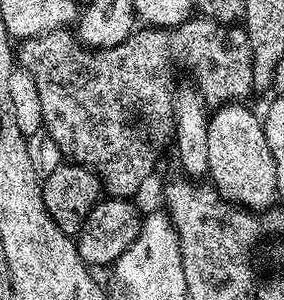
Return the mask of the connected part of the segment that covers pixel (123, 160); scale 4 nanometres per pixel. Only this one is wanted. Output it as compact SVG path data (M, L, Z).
M192 17L181 26L174 29L142 29L136 30L127 38L127 42L118 43L115 47L101 47L98 49L84 49L77 42L76 36L70 30L60 29L58 31L50 31L44 35L38 35L32 39L22 40L17 47L17 63L22 70L29 73L29 77L33 77L33 82L37 85L37 93L41 96L41 117L43 118L43 130L49 137L53 137L53 141L57 141L57 149L61 149L64 160L76 163L82 167L87 167L94 171L101 180L101 187L104 192L112 199L131 199L139 191L139 186L143 183L143 178L147 175L147 170L155 163L155 151L151 148L151 143L147 139L143 139L142 131L135 128L131 124L131 118L139 115L139 119L143 122L144 127L151 135L159 135L163 130L170 128L173 123L173 84L171 85L171 62L176 59L179 63L184 63L191 70L194 86L200 95L203 96L203 102L208 105L226 105L232 101L247 101L250 95L253 95L255 87L253 85L253 56L250 49L249 37L246 35L244 28L239 25L228 25L218 23L212 19L202 17Z

